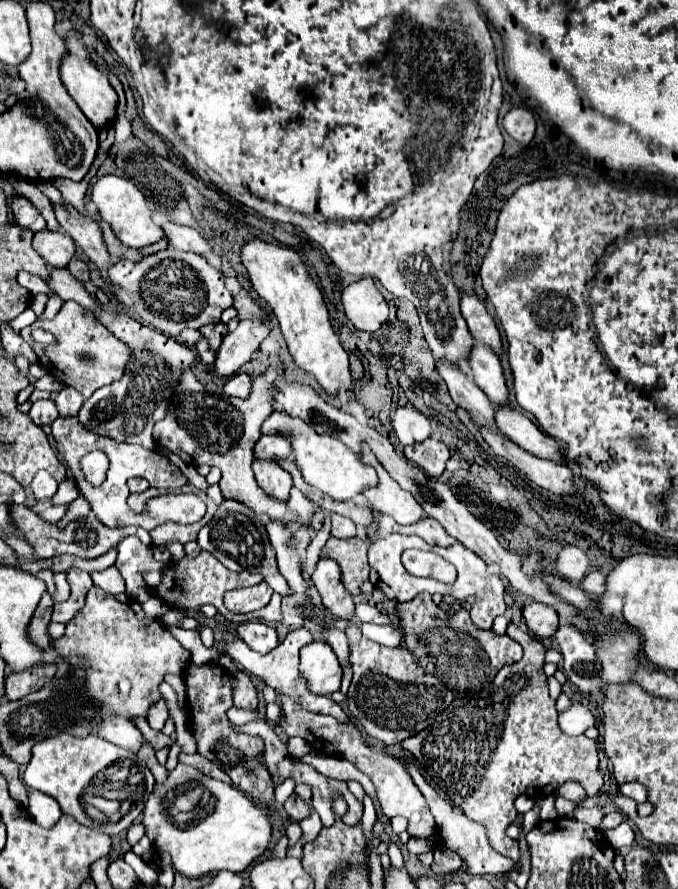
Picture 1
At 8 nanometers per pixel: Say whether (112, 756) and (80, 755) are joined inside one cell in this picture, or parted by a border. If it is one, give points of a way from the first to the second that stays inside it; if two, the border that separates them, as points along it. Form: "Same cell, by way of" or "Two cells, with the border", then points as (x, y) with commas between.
Same cell, by way of (96, 751)

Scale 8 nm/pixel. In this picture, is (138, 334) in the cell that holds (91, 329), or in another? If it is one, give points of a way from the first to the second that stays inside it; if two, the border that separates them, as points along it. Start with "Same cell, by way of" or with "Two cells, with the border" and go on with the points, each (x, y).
Two cells, with the border (63, 301), (73, 300), (85, 309), (91, 310), (113, 335), (116, 335), (130, 347), (130, 361), (121, 380), (101, 387), (89, 398), (85, 398)

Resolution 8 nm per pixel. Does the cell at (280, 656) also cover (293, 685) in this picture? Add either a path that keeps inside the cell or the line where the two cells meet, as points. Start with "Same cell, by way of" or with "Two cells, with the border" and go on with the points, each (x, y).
Same cell, by way of (279, 671)

